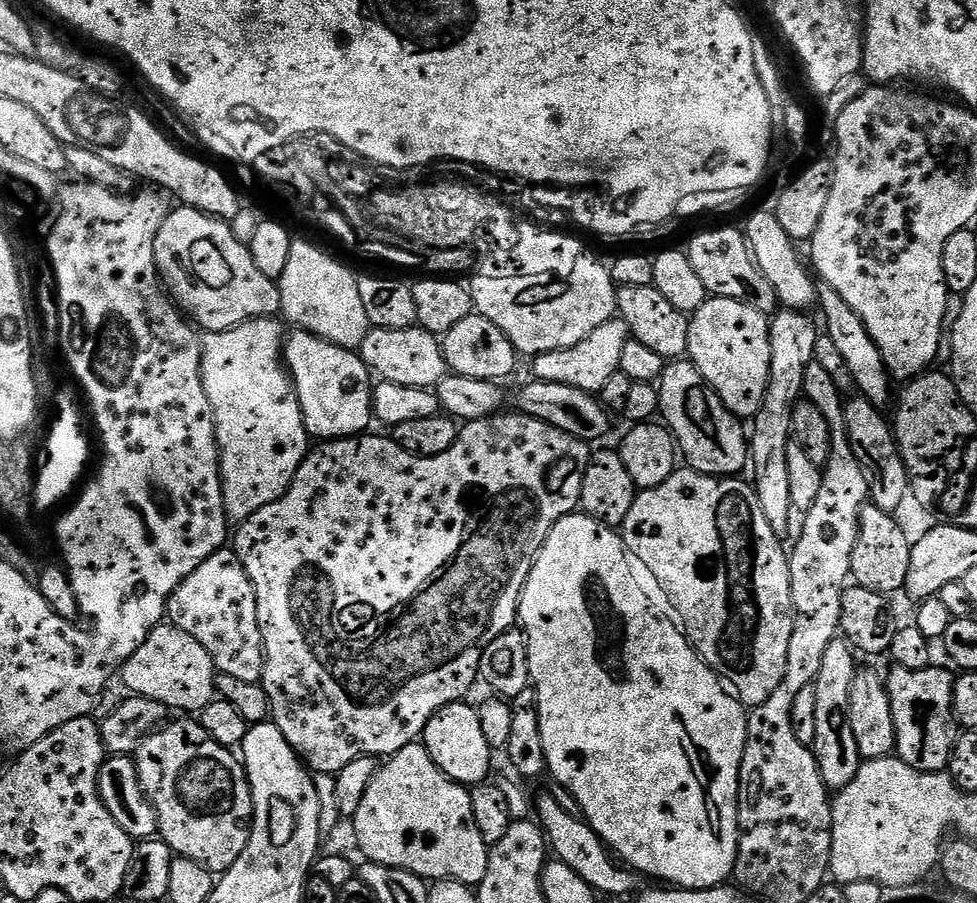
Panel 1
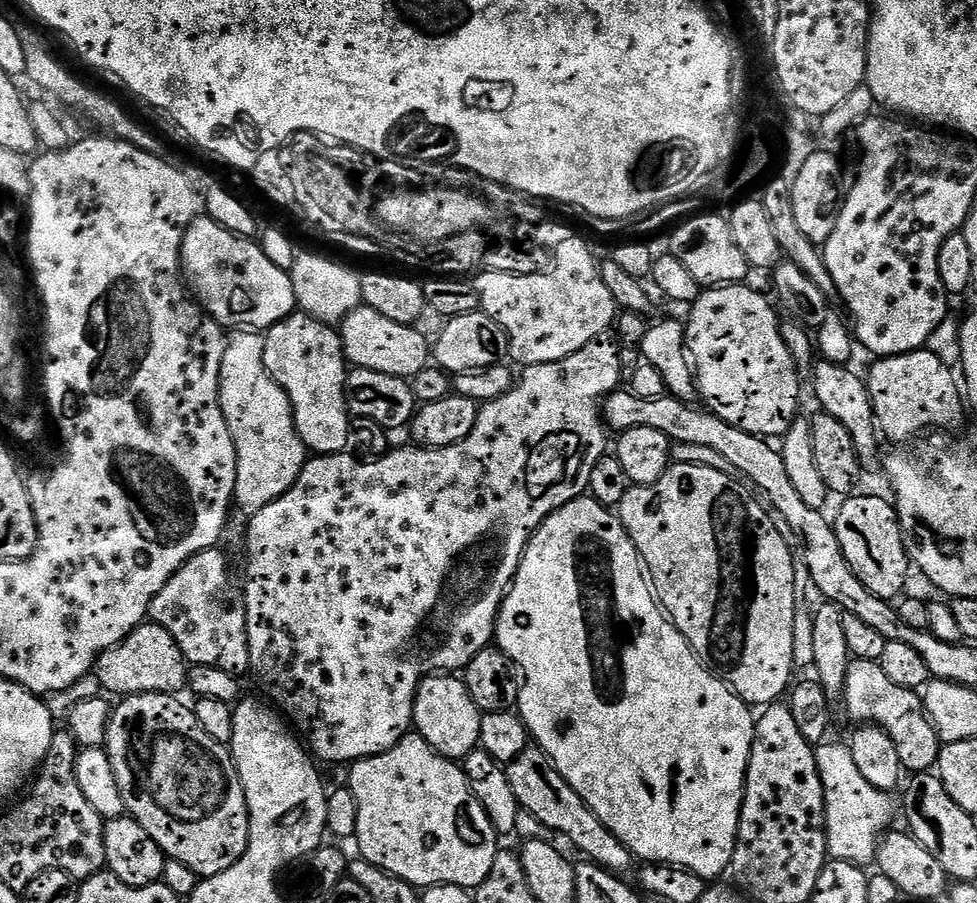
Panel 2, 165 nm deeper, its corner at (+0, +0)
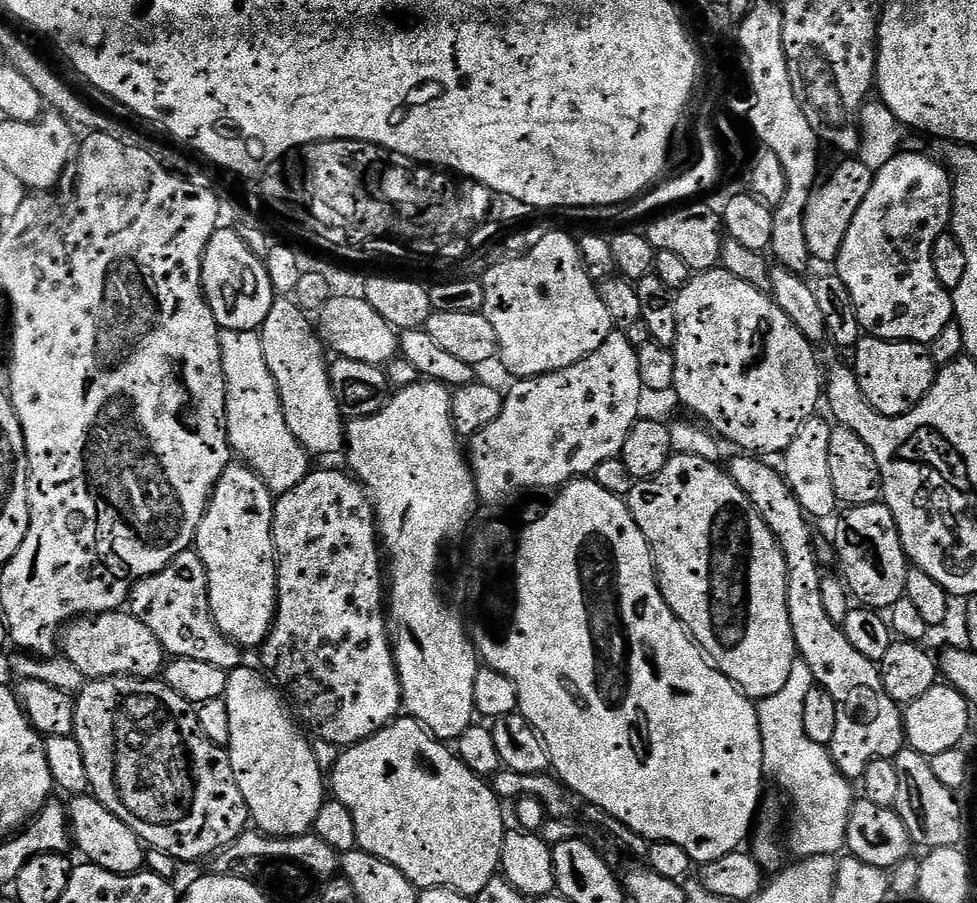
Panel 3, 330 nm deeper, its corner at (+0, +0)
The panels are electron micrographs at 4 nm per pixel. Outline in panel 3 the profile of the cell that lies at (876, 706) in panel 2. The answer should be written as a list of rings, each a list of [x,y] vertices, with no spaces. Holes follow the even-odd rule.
[[[736,455],[740,456],[726,464],[726,471],[760,511],[760,517],[774,534],[784,555],[788,571],[786,606],[799,659],[810,666],[813,681],[827,688],[838,706],[838,727],[830,745],[832,761],[845,778],[859,781],[872,760],[892,760],[905,747],[901,705],[886,694],[877,661],[862,658],[862,654],[850,646],[843,627],[826,618],[826,610],[822,607],[822,565],[817,545],[812,545],[813,525],[804,515],[798,498],[794,498],[787,480],[759,455]]]

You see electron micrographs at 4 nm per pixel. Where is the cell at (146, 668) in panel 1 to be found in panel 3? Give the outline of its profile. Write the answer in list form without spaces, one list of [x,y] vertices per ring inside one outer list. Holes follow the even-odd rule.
[[[127,610],[89,614],[65,624],[62,656],[78,666],[85,678],[136,676],[139,680],[151,680],[161,675],[166,663],[162,642]]]

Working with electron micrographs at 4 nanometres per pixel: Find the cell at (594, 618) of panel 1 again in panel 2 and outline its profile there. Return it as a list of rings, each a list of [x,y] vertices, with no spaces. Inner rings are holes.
[[[582,495],[544,519],[532,535],[532,541],[526,546],[516,577],[512,579],[512,587],[500,605],[500,613],[496,615],[494,644],[514,661],[522,677],[518,714],[524,719],[531,739],[552,759],[558,774],[562,774],[562,778],[570,782],[572,789],[584,799],[586,806],[590,806],[593,814],[632,851],[637,861],[673,864],[698,874],[706,882],[715,881],[715,876],[720,876],[723,872],[725,875],[729,871],[736,849],[740,807],[744,801],[744,779],[756,729],[754,712],[738,696],[730,694],[729,689],[722,686],[703,663],[698,662],[695,650],[689,648],[682,633],[656,603],[646,569],[640,563],[638,550],[615,511]]]

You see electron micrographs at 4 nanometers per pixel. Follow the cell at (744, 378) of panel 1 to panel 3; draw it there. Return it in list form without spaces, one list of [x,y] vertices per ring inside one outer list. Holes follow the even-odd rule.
[[[717,266],[708,272],[695,273],[688,284],[675,293],[675,298],[678,332],[674,345],[676,354],[674,382],[672,383],[674,396],[677,396],[694,415],[701,416],[705,420],[703,423],[717,437],[725,436],[730,443],[737,444],[740,447],[737,449],[748,454],[768,454],[764,452],[783,454],[790,446],[790,442],[794,442],[794,434],[798,434],[798,426],[802,426],[806,418],[817,415],[819,408],[816,407],[819,404],[821,407],[822,404],[822,364],[820,368],[819,362],[816,361],[817,349],[804,337],[802,330],[798,330],[798,326],[794,326],[794,322],[790,322],[790,318],[786,318],[786,314],[778,310],[778,306],[772,301],[767,291],[756,288],[750,282],[730,274],[725,268]]]

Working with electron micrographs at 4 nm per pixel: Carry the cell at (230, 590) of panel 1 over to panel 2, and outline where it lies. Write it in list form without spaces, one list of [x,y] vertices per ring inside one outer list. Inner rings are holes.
[[[219,547],[207,548],[198,554],[194,554],[194,558],[190,558],[181,568],[170,578],[170,582],[166,582],[166,586],[162,586],[162,590],[158,590],[158,594],[154,594],[154,598],[148,607],[147,619],[153,624],[162,626],[162,630],[166,630],[170,634],[170,638],[174,638],[174,642],[178,642],[178,650],[182,650],[185,661],[189,665],[210,666],[218,670],[226,670],[232,676],[237,678],[243,677],[243,672],[247,673],[250,668],[250,650],[248,649],[248,627],[246,626],[246,610],[244,609],[244,601],[241,593],[232,585],[232,572],[228,569],[228,556],[224,552],[220,552]]]

